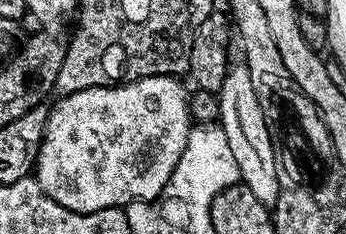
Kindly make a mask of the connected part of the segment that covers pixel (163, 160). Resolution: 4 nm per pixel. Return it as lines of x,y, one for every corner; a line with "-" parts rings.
148,75
145,79
129,81
123,85
82,89
73,95
63,96
59,100
61,103
56,108
53,106
48,113
44,140
40,143
40,152
34,168
34,178
38,181
38,185
51,199
58,201
58,205
78,213
94,213
98,209
107,207
127,208
129,203
138,199
151,201
160,198
166,181
170,181
170,173
174,173
174,167
178,165
178,159
182,157
182,149
186,149
188,135
194,126
194,111
190,106
190,95
188,99
188,91
180,82
181,80
175,75

